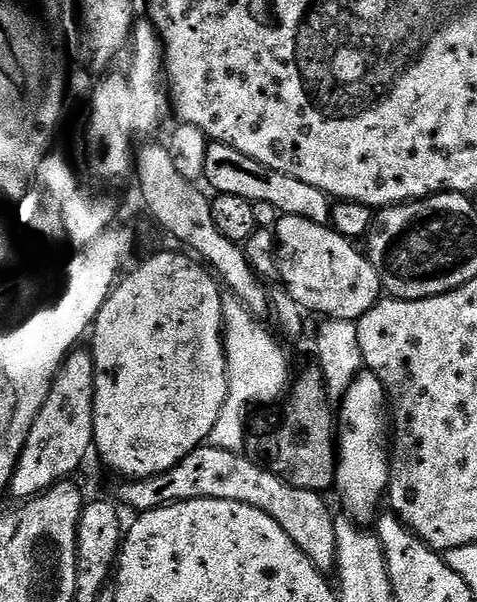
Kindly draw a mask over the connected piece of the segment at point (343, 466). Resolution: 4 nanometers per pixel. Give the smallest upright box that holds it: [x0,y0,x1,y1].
[335,371,391,526]

